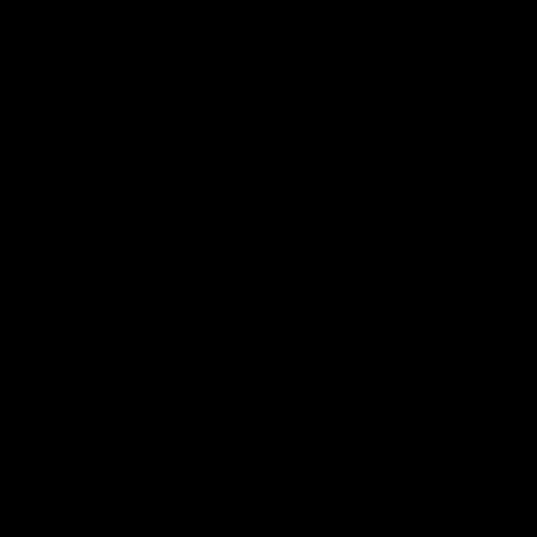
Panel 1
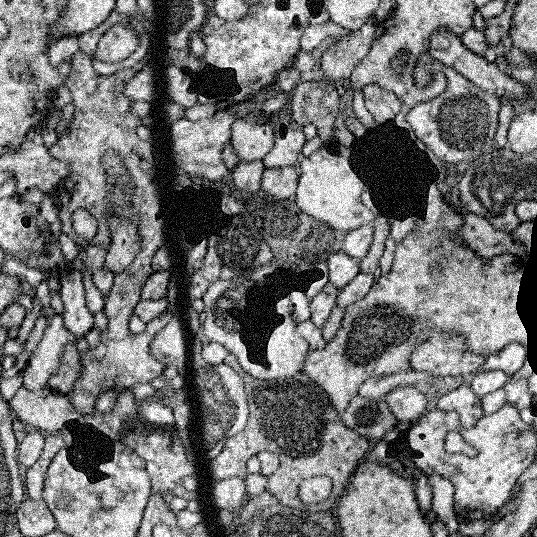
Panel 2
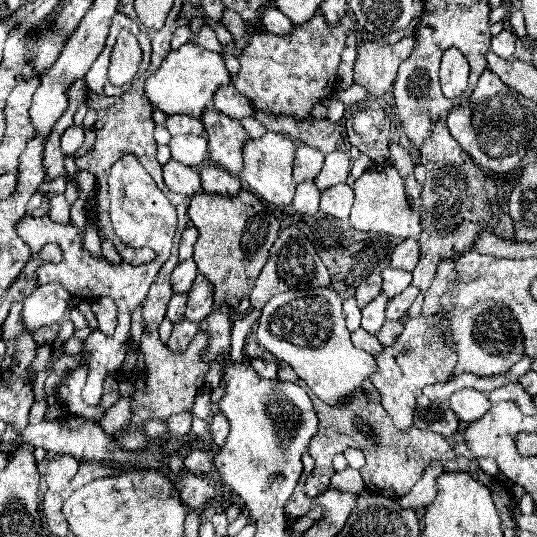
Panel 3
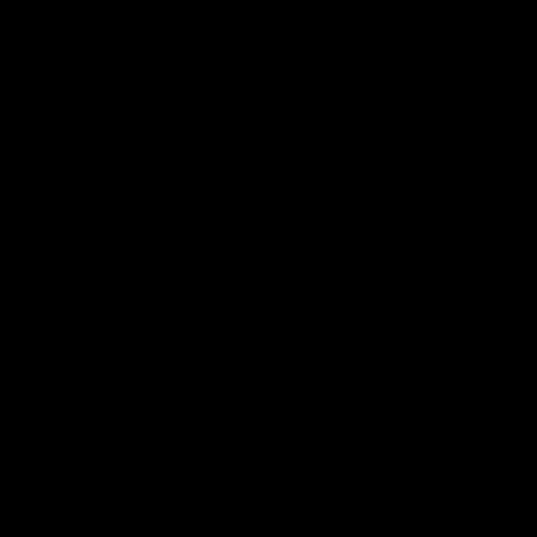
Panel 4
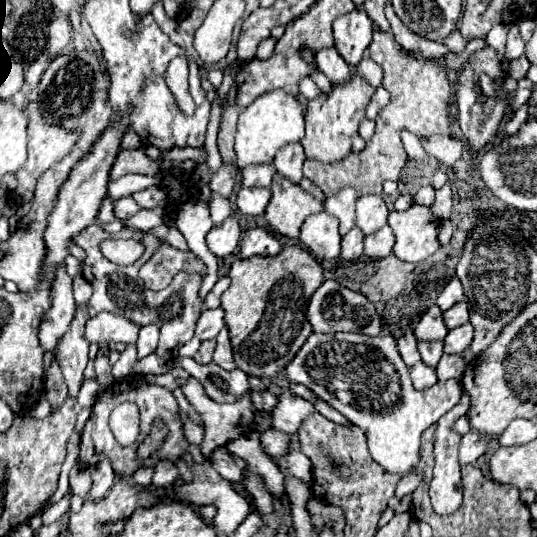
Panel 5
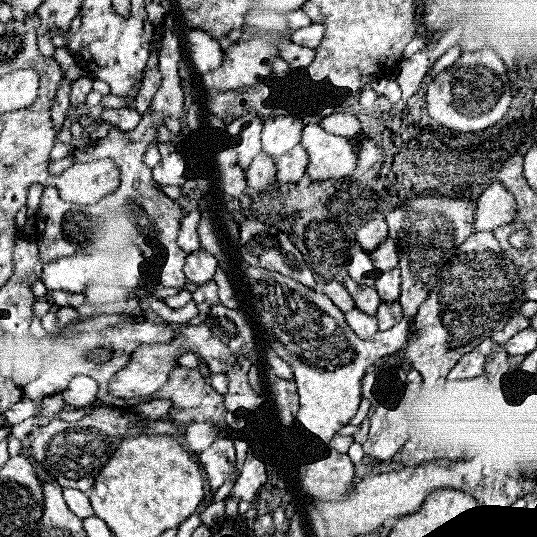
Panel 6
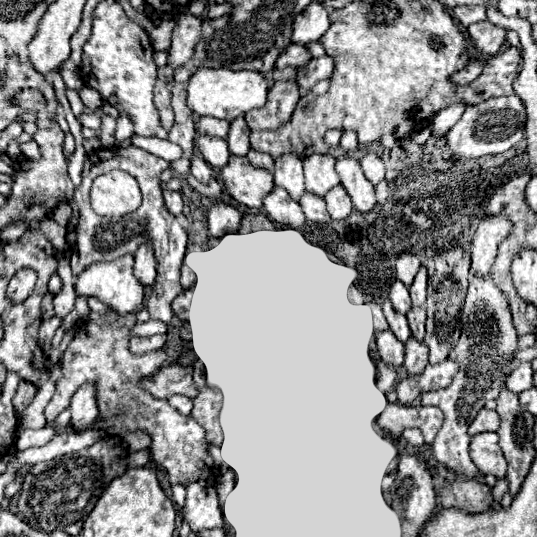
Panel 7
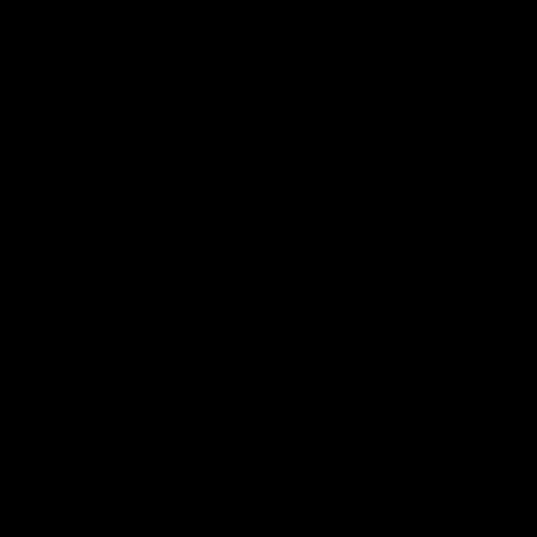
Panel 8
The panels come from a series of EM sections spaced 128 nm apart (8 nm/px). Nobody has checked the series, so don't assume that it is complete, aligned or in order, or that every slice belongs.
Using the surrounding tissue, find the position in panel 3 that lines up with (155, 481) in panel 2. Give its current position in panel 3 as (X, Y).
(192, 508)

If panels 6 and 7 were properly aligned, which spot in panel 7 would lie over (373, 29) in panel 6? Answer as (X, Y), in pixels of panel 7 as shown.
(392, 62)

